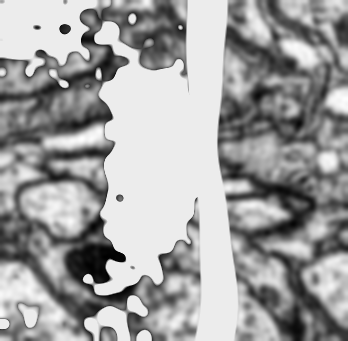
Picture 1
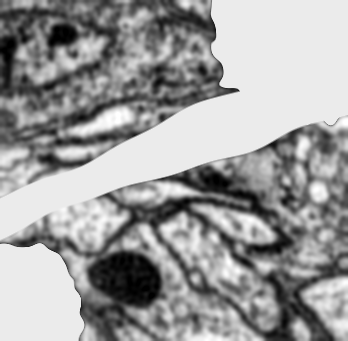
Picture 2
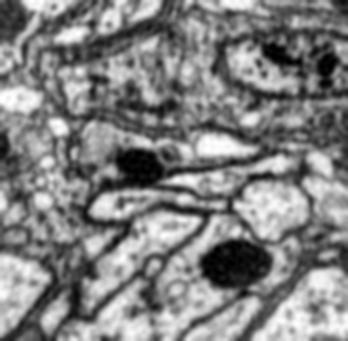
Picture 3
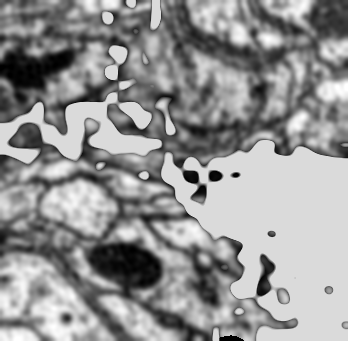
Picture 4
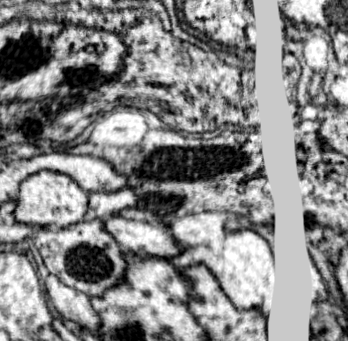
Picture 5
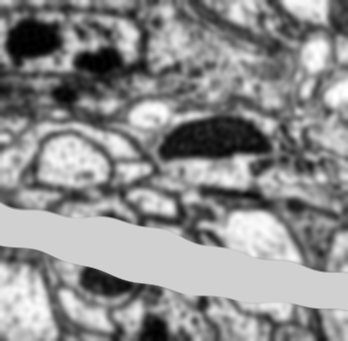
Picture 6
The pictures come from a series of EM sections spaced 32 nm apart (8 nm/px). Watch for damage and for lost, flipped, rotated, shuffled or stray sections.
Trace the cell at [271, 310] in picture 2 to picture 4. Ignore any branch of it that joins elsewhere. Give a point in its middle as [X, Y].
[191, 234]

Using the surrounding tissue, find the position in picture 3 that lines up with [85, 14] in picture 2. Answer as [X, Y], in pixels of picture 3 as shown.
[251, 30]

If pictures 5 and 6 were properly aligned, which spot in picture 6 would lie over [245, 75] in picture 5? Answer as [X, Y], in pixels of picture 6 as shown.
[260, 59]

